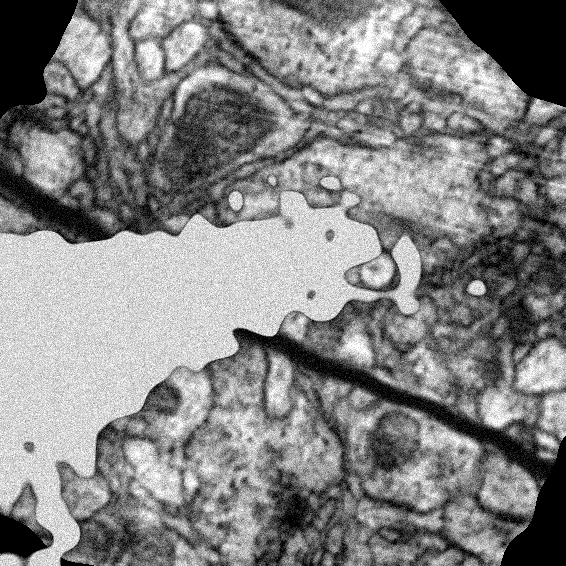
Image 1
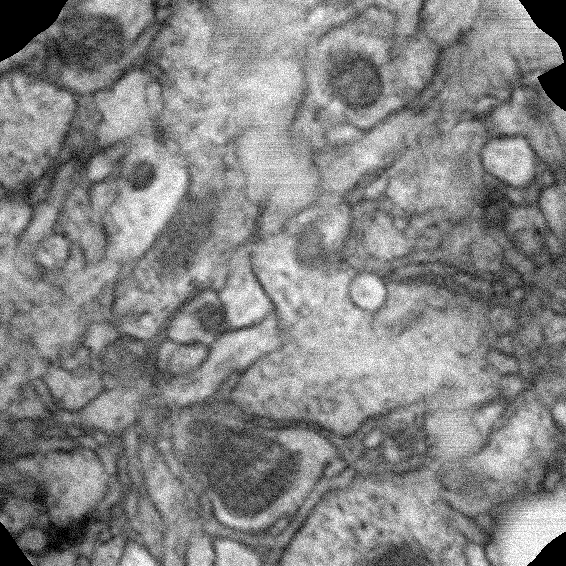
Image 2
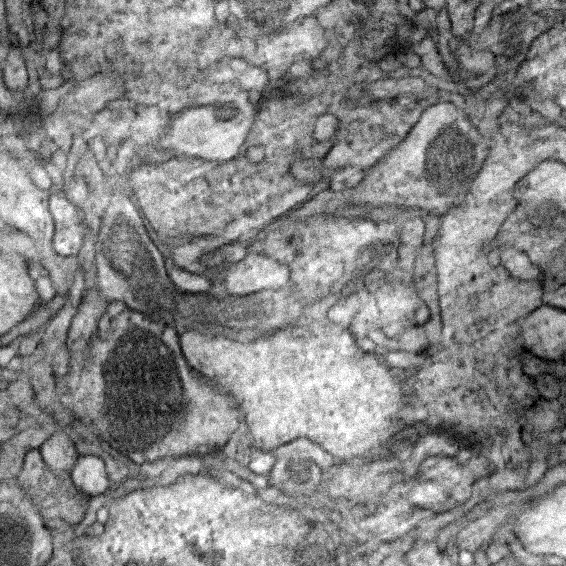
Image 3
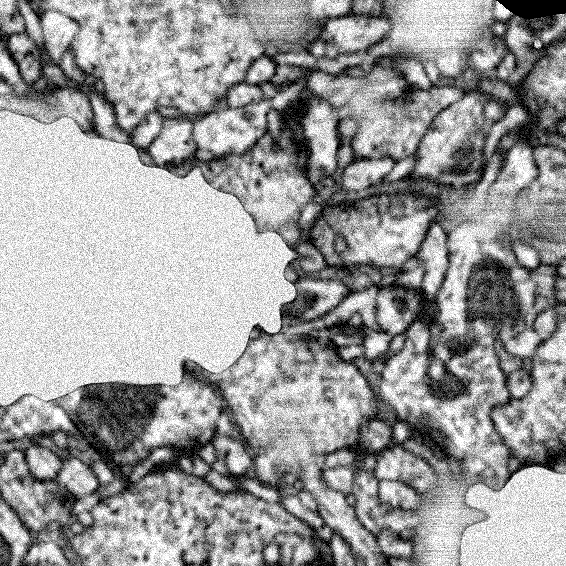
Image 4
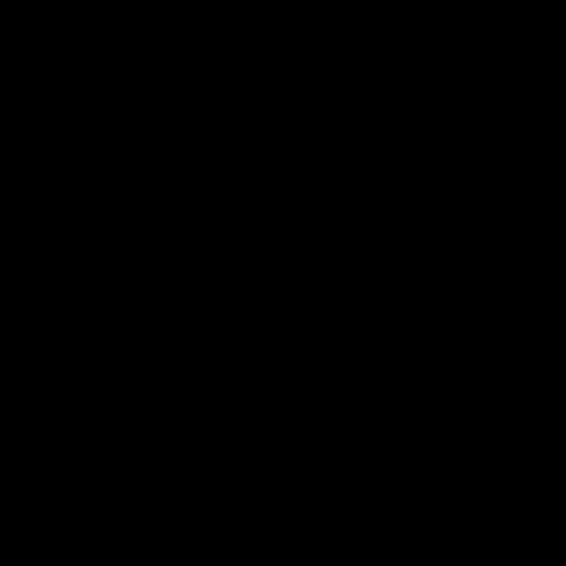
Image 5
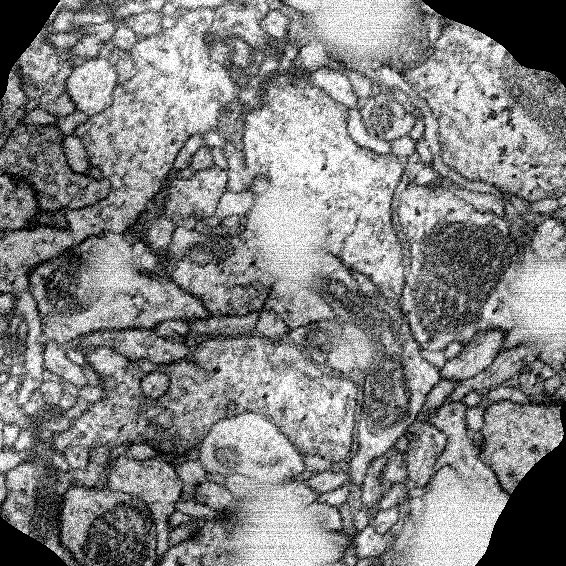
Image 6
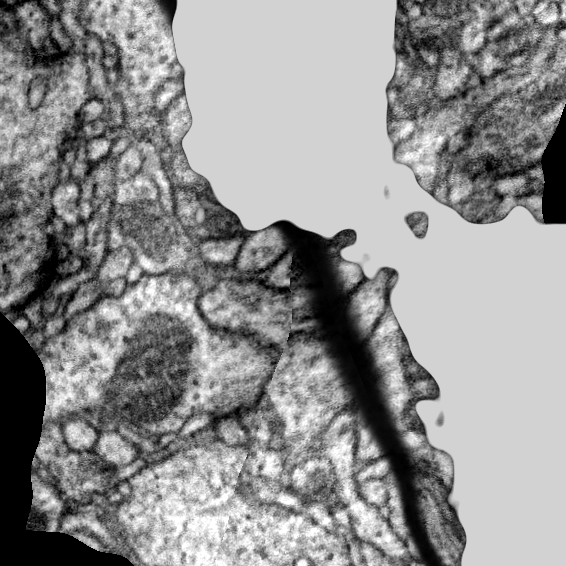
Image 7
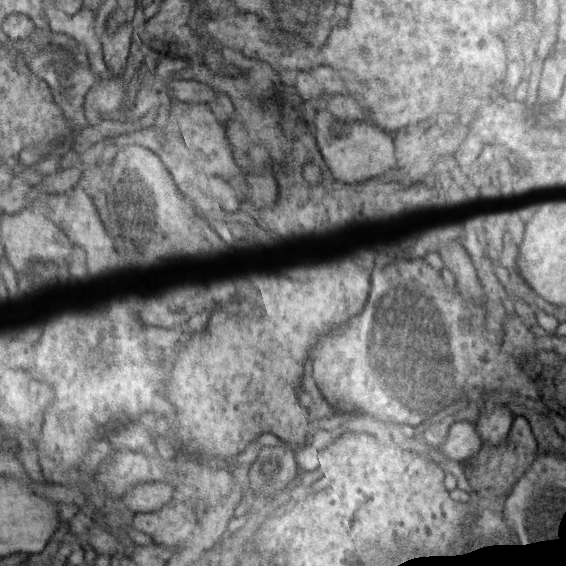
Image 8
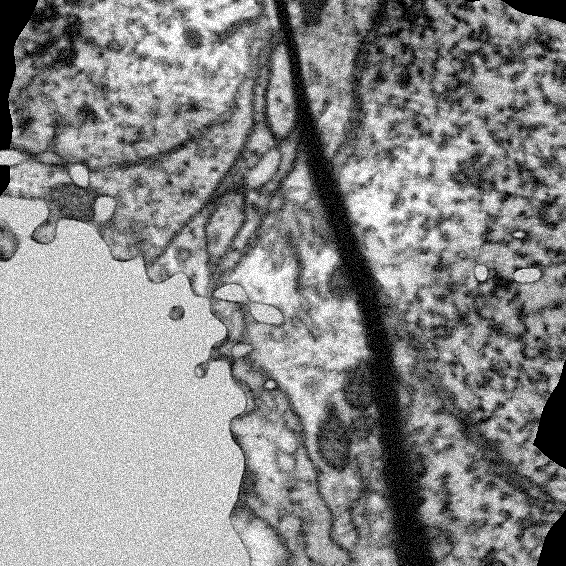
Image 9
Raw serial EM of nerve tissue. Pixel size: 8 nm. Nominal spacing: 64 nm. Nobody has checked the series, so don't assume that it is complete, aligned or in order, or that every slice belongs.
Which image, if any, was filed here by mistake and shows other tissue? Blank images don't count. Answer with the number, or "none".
9

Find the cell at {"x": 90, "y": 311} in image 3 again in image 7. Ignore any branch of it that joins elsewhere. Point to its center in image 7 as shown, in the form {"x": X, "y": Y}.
{"x": 116, "y": 264}

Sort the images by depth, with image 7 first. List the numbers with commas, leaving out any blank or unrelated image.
7, 4, 8, 3, 6, 2, 1

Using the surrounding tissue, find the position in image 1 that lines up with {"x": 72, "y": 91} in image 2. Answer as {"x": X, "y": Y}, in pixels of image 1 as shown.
{"x": 111, "y": 504}

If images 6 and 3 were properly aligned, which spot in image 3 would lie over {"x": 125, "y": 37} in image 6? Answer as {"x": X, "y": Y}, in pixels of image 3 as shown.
{"x": 553, "y": 392}

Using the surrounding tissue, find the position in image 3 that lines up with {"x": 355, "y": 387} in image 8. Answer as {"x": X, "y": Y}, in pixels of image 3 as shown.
{"x": 196, "y": 431}

